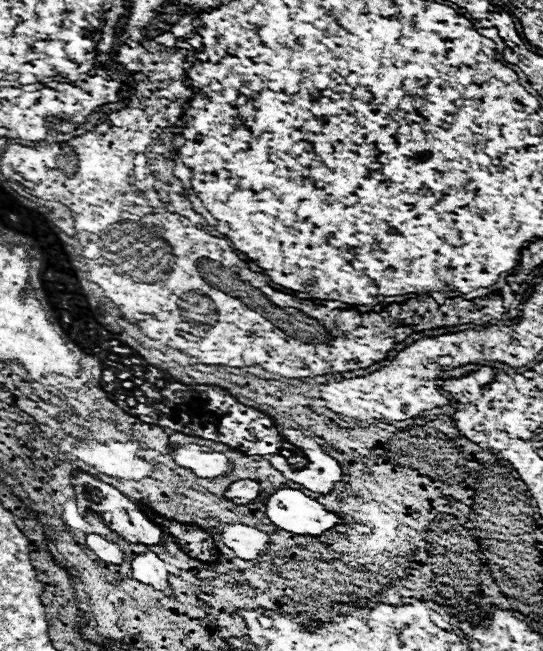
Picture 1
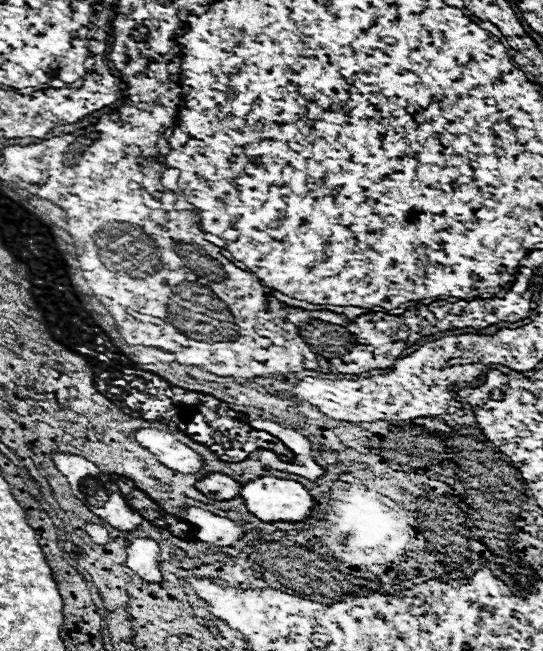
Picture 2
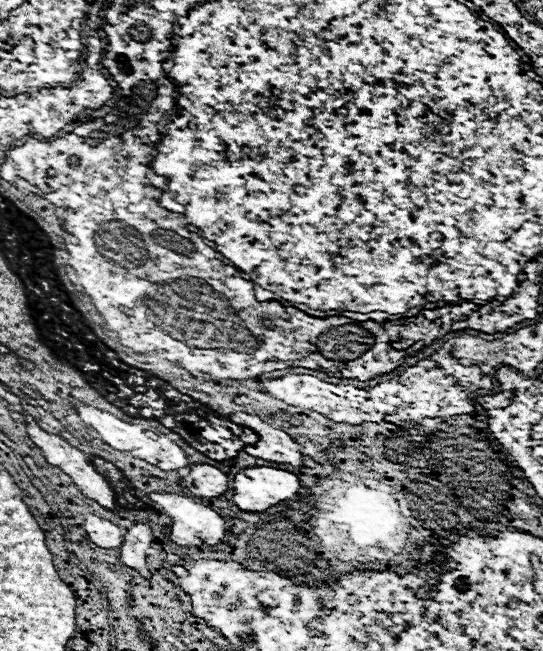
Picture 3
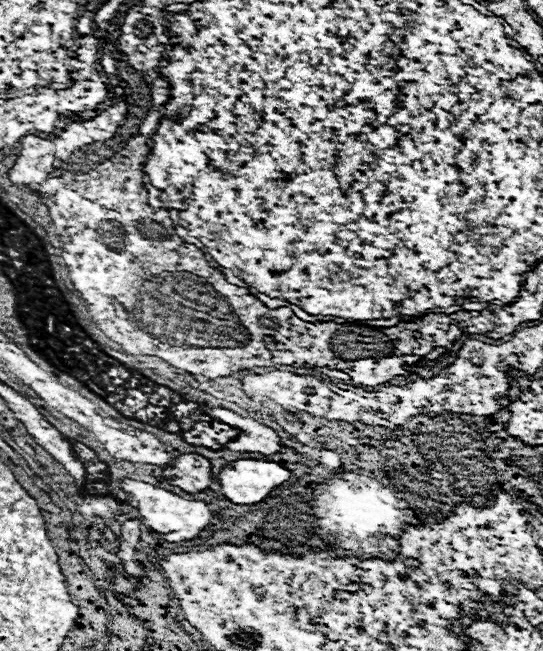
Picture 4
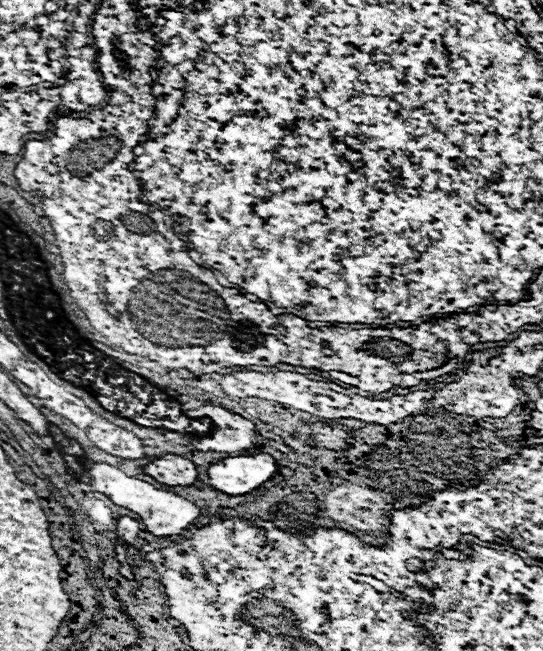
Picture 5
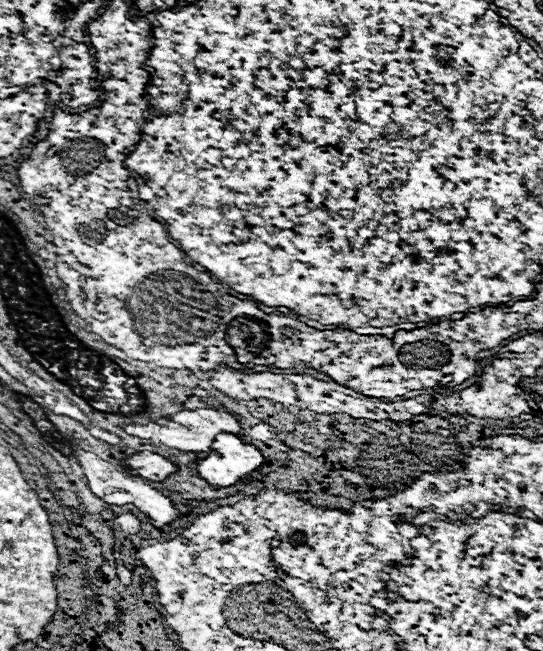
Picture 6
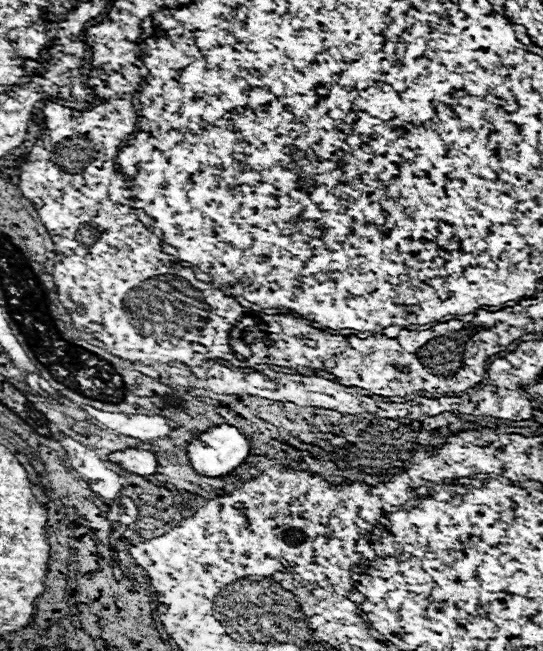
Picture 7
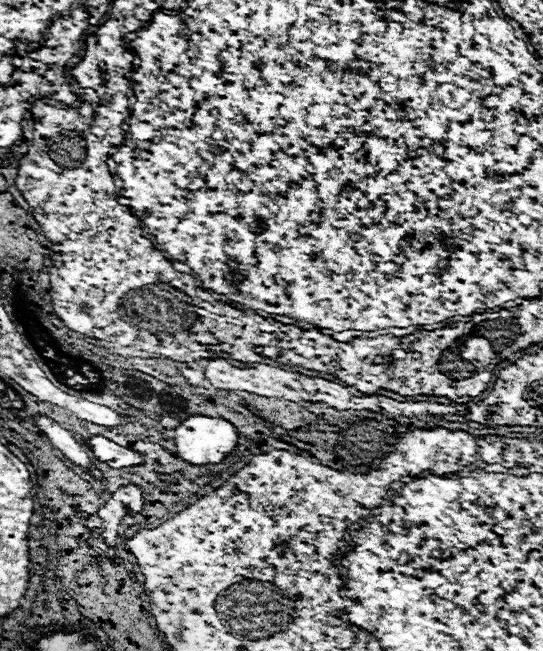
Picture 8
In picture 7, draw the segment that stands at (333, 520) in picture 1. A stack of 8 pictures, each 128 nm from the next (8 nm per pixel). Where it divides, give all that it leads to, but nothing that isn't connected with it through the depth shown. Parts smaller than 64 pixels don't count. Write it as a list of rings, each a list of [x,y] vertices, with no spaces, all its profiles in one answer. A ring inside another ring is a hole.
[[[230,424],[210,426],[188,444],[190,466],[202,476],[224,476],[240,466],[250,454],[250,444],[238,428]]]

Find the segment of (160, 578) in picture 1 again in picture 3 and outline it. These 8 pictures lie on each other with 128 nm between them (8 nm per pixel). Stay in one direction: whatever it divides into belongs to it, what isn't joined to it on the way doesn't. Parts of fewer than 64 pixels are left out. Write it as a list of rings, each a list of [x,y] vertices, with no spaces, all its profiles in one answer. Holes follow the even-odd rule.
[[[136,522],[134,526],[128,528],[124,542],[120,546],[120,560],[126,566],[138,570],[144,578],[150,578],[150,572],[146,568],[146,548],[150,546],[150,542],[152,542],[150,526]]]

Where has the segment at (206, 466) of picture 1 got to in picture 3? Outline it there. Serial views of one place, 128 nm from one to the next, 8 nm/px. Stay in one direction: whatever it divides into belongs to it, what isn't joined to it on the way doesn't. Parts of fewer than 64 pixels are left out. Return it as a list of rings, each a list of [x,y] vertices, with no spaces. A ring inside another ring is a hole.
[[[78,404],[76,406],[76,412],[78,412],[78,416],[86,422],[86,424],[90,424],[98,434],[100,434],[100,438],[108,444],[108,446],[112,446],[114,450],[120,450],[120,452],[128,452],[130,456],[134,456],[134,458],[140,458],[140,460],[146,460],[148,464],[154,464],[154,466],[158,466],[160,470],[182,470],[182,468],[186,468],[190,462],[188,462],[188,458],[186,458],[186,454],[184,454],[184,450],[176,444],[176,442],[172,442],[170,438],[166,438],[164,434],[156,434],[156,432],[152,432],[152,430],[146,430],[144,426],[140,426],[140,424],[128,424],[128,422],[122,422],[122,420],[118,420],[116,416],[112,416],[112,414],[108,414],[108,412],[102,412],[102,410],[98,410],[98,408],[94,408],[94,406],[88,406],[88,404]]]

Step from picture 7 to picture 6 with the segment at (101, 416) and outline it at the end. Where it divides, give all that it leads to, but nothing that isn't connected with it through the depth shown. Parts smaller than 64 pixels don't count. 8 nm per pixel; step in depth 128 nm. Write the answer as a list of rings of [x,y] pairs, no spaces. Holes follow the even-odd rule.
[[[208,408],[182,410],[178,414],[172,414],[170,418],[160,418],[158,422],[148,422],[148,424],[122,424],[120,428],[126,434],[130,434],[130,436],[138,436],[142,440],[166,444],[166,446],[172,446],[172,448],[178,448],[178,450],[186,450],[186,452],[210,452],[212,440],[220,432],[240,434],[240,424],[234,420],[232,414],[218,412],[218,410],[208,410]]]

